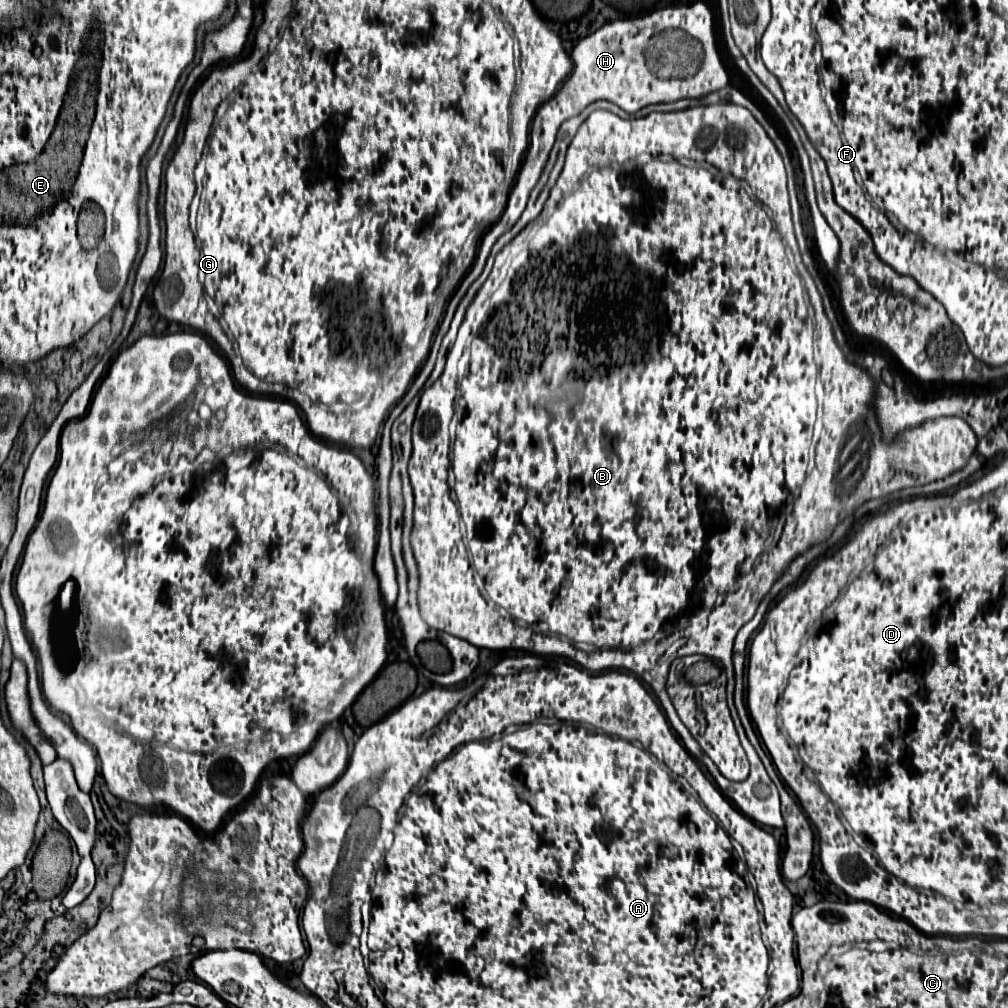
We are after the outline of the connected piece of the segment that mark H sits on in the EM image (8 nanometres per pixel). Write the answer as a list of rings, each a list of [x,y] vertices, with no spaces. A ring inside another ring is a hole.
[[[694,1],[690,5],[676,5],[676,7],[664,7],[664,9],[656,9],[644,17],[632,17],[632,19],[616,19],[610,23],[604,23],[598,31],[594,31],[592,35],[580,39],[580,43],[572,49],[570,57],[574,63],[574,69],[570,73],[570,77],[564,81],[564,85],[560,87],[560,91],[546,101],[534,121],[532,121],[532,131],[530,131],[530,145],[522,163],[522,169],[518,173],[518,179],[514,183],[514,189],[510,193],[508,205],[500,217],[500,225],[504,225],[504,229],[510,229],[522,215],[528,195],[532,191],[532,187],[536,185],[548,153],[554,145],[556,139],[556,131],[558,127],[582,113],[590,103],[598,101],[598,99],[606,99],[616,103],[620,109],[624,109],[626,113],[636,113],[638,109],[652,105],[652,103],[674,103],[678,99],[700,99],[708,93],[714,93],[722,87],[728,85],[728,73],[722,65],[722,59],[718,55],[718,49],[714,43],[710,43],[708,39],[714,39],[714,31],[712,31],[714,23],[712,23],[712,11],[708,9],[708,5],[704,1]],[[665,29],[684,29],[688,35],[692,35],[694,39],[702,41],[704,45],[704,63],[702,69],[688,79],[660,79],[658,75],[654,75],[648,65],[646,65],[646,51],[648,51],[648,43],[652,41],[652,37]]]

